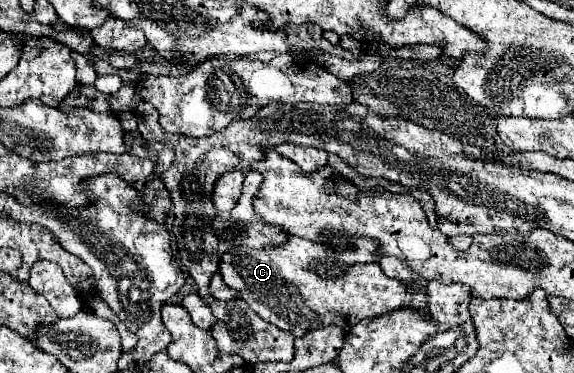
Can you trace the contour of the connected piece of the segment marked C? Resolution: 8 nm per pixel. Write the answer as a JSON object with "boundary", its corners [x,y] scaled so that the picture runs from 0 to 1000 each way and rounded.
{"boundary":[[[503,635],[483,662],[458,673],[425,657],[409,660],[409,678],[389,678],[382,732],[389,753],[416,780],[416,796],[465,866],[510,893],[514,903],[556,882],[556,871],[584,866],[605,887],[636,850],[653,850],[699,823],[744,828],[740,775],[716,775],[688,748],[678,748],[660,705],[605,710],[594,737],[570,743],[549,727],[552,705],[577,705],[580,673],[559,651],[524,635]]]}

